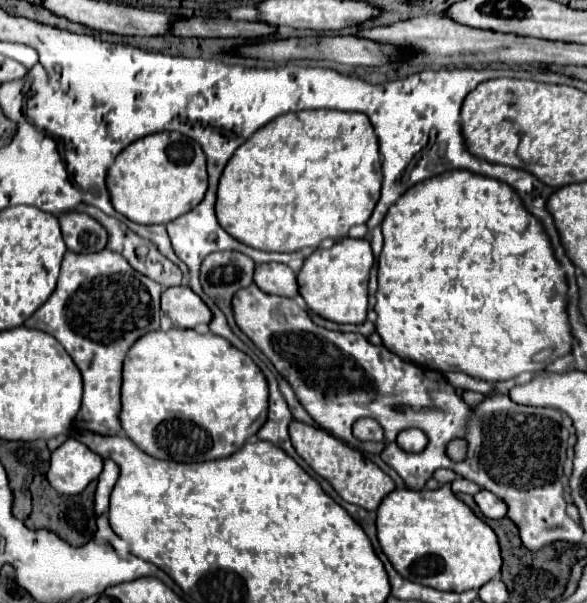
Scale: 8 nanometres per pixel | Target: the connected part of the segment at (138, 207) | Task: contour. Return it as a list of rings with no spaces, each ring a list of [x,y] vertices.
[[[157,132],[133,142],[107,172],[107,188],[115,210],[137,224],[167,224],[187,214],[203,200],[207,184],[203,148],[179,132]]]

